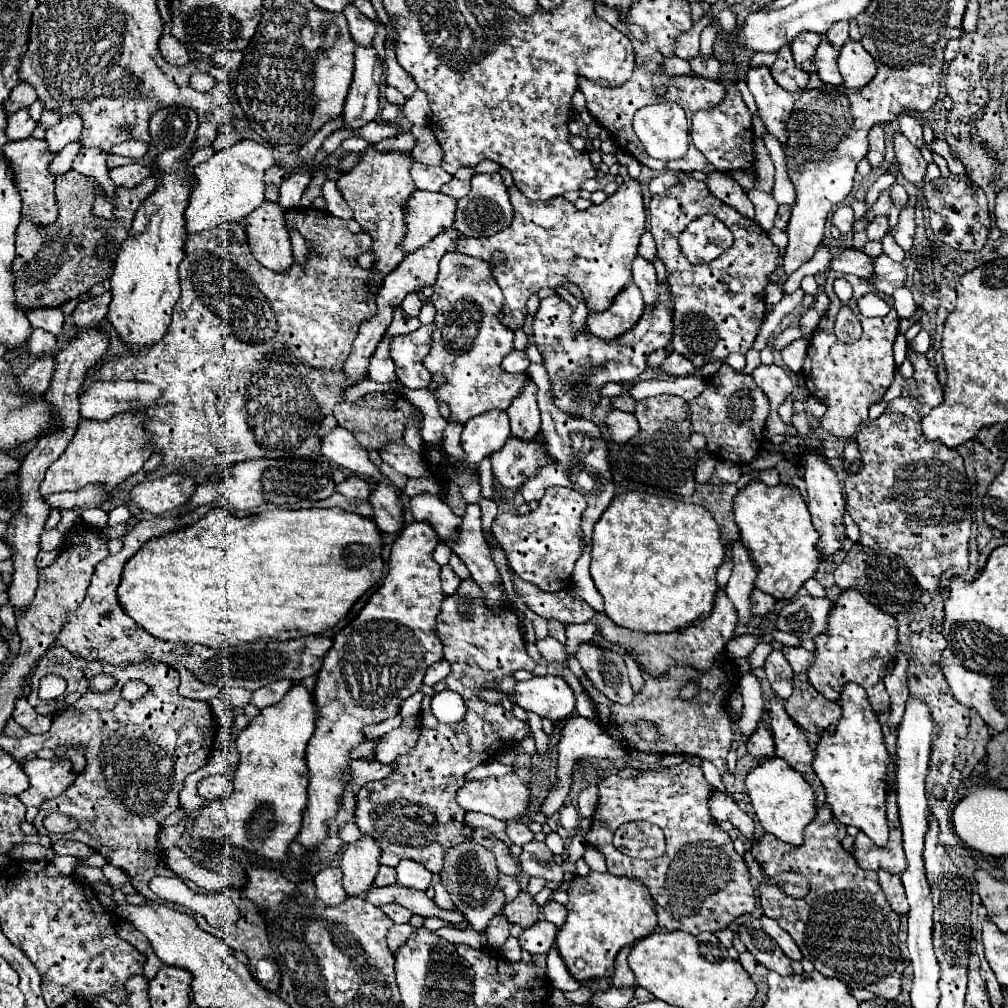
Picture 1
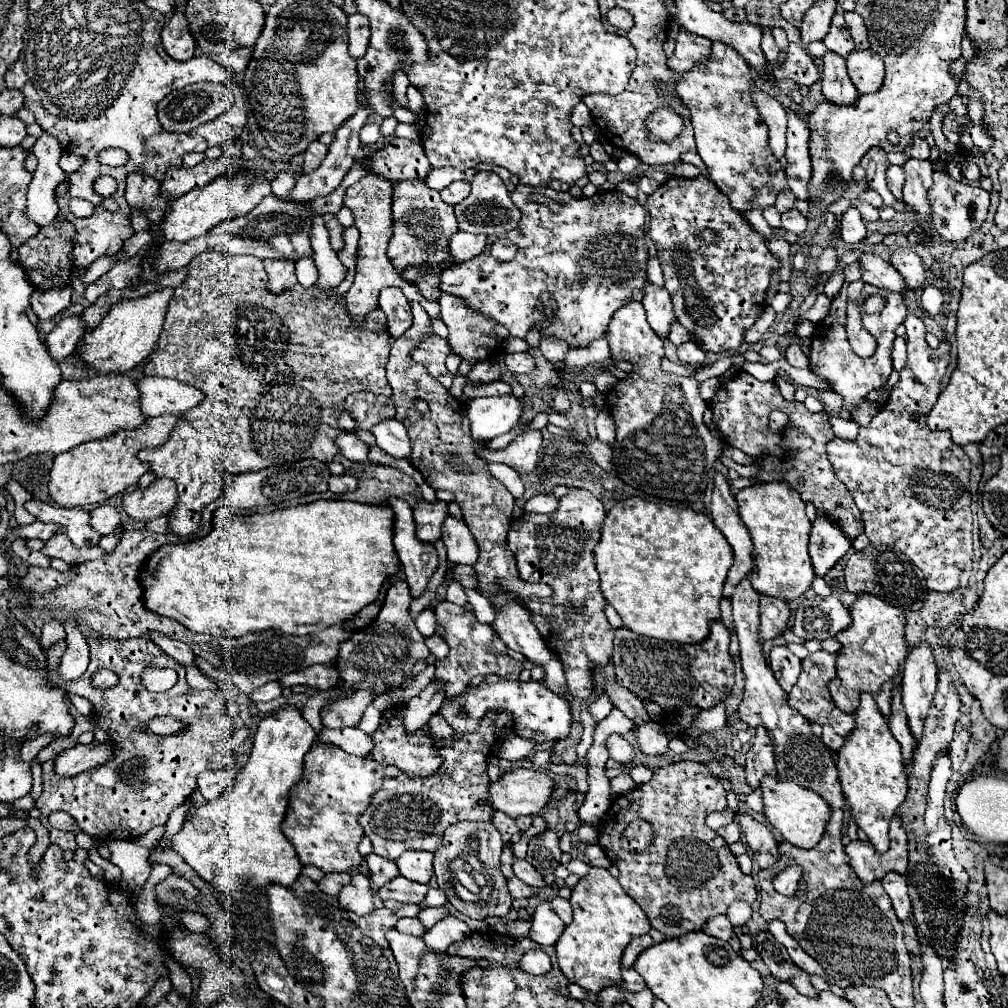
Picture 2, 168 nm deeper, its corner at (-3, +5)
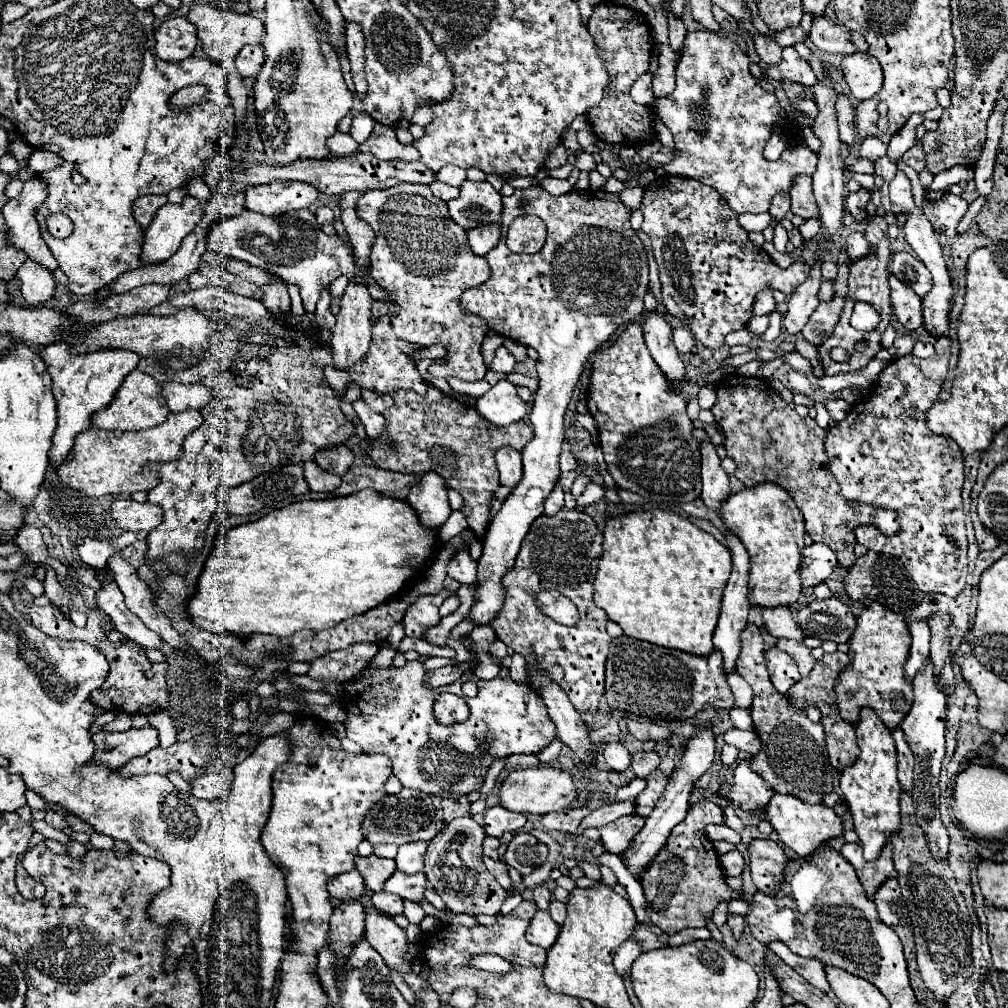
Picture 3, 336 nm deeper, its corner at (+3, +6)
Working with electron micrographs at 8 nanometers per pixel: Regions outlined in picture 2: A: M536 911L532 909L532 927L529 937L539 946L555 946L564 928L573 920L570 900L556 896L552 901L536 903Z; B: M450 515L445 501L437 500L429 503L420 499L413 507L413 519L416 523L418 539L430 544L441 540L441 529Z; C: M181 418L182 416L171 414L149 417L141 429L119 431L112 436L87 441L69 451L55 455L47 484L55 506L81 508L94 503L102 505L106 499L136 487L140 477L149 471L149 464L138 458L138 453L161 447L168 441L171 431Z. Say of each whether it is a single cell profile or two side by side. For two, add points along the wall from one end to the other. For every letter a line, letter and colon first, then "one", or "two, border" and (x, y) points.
A: two, border (549, 902), (551, 908), (566, 925)
B: one
C: one

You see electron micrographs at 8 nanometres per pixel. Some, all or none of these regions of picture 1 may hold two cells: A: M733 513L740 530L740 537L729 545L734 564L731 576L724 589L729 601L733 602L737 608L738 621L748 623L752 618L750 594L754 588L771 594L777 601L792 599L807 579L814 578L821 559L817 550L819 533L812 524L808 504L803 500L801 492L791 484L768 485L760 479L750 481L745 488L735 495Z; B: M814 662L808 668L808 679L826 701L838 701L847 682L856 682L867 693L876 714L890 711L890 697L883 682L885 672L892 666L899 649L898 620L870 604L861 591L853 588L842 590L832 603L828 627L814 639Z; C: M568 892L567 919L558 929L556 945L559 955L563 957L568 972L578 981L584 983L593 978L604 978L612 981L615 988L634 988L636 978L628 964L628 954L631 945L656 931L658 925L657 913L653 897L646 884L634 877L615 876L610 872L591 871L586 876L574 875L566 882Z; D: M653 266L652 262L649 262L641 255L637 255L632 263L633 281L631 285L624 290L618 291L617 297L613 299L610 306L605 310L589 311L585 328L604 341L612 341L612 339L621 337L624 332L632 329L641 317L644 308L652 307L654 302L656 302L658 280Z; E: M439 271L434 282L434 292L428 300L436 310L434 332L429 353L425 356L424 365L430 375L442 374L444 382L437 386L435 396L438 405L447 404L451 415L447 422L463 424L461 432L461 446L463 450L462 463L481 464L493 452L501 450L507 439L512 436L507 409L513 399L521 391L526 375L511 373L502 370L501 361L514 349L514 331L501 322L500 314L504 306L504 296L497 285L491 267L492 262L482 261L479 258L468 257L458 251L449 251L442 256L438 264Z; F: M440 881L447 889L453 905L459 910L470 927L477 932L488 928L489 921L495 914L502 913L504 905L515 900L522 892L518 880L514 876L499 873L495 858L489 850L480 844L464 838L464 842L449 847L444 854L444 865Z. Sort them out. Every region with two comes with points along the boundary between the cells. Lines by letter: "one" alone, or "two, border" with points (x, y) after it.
A: two, border (740, 538), (757, 570), (753, 584), (755, 587)
B: one
C: two, border (630, 945), (625, 945), (616, 954), (611, 979)
D: two, border (632, 283), (639, 288), (645, 307)
E: two, border (505, 411), (492, 409), (486, 413), (477, 414), (464, 425)
F: two, border (499, 873), (497, 884), (506, 903)

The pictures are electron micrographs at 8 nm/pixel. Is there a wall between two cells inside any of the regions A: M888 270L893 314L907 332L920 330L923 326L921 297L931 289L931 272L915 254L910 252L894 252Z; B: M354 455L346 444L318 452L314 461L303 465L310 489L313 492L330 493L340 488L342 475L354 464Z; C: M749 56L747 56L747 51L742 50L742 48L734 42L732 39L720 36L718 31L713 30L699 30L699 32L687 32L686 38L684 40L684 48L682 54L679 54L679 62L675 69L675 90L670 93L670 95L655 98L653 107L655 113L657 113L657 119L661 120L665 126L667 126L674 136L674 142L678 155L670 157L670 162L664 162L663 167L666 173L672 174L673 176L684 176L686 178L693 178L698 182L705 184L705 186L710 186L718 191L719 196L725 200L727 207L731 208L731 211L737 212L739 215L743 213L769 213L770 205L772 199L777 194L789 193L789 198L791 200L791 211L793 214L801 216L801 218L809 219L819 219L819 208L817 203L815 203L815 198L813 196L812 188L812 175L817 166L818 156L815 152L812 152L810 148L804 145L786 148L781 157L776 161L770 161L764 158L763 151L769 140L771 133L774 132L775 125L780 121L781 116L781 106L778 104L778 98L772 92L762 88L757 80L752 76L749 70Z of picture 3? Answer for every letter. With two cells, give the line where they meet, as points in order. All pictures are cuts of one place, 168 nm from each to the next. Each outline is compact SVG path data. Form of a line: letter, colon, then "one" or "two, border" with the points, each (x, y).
A: two, border (890, 273), (906, 283), (920, 297)
B: two, border (313, 461), (323, 469), (340, 477)
C: two, border (810, 176), (799, 173), (793, 179), (788, 190), (789, 192)

